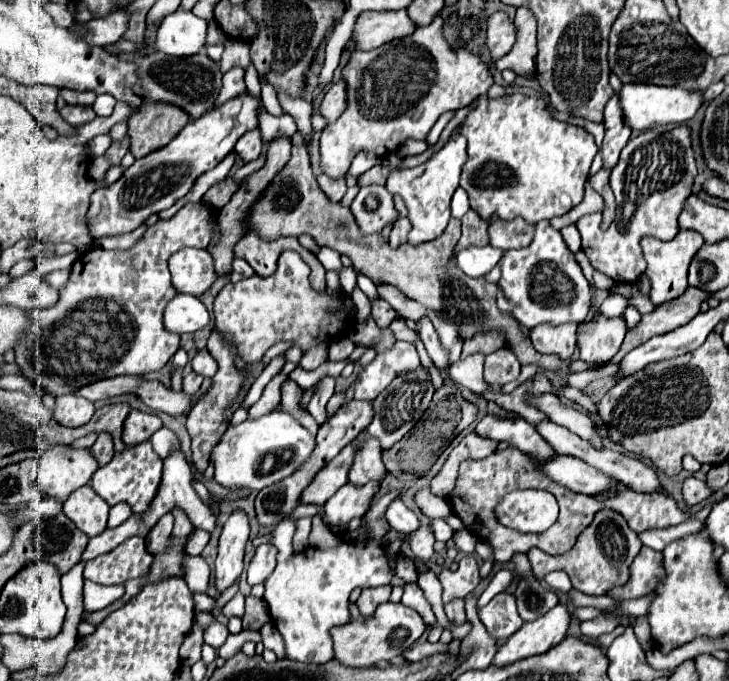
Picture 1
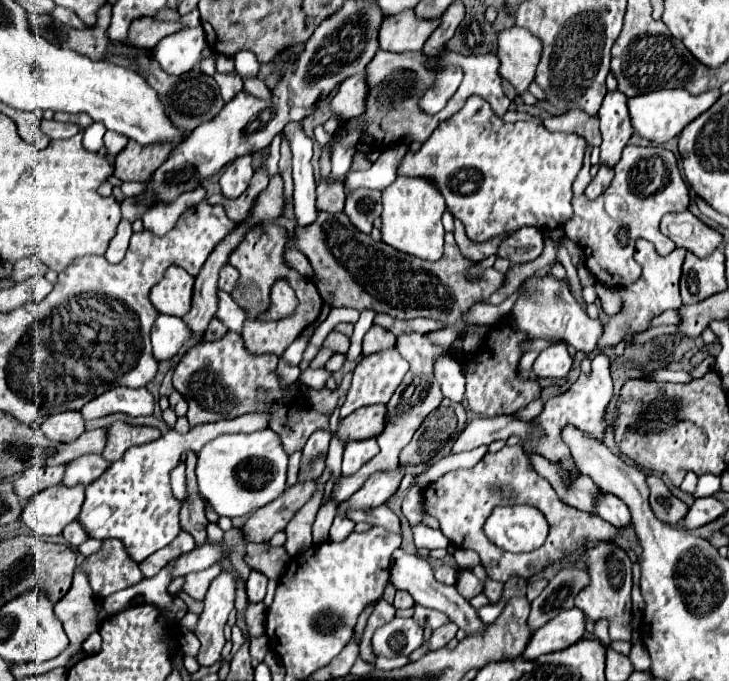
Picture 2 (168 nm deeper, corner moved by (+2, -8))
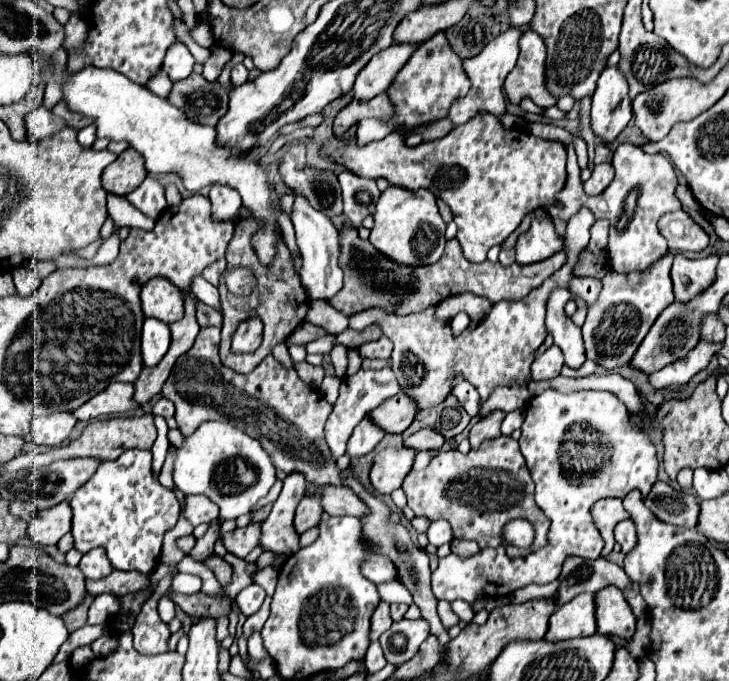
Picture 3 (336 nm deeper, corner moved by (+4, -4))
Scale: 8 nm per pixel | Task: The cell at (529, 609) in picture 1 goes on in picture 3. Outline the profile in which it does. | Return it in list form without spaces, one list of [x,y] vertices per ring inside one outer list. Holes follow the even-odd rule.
[[[568,557],[568,561],[564,561],[564,565],[562,565],[560,587],[558,587],[556,595],[554,595],[554,603],[556,603],[556,607],[562,607],[564,603],[568,603],[570,599],[574,599],[576,595],[580,595],[580,593],[594,593],[594,591],[602,589],[604,585],[616,585],[616,587],[620,587],[622,593],[624,593],[624,597],[626,597],[626,601],[628,601],[628,605],[630,605],[632,611],[634,611],[636,619],[644,619],[646,603],[644,603],[644,599],[640,597],[638,585],[624,573],[622,567],[614,565],[612,561],[608,561],[608,559],[604,559],[604,557],[598,557],[598,559],[594,559],[594,561],[590,561],[590,559],[580,559],[580,557]]]

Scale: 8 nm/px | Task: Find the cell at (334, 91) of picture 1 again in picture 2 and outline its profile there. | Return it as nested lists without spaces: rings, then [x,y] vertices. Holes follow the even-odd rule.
[[[356,73],[348,77],[340,87],[338,93],[334,95],[330,107],[334,115],[342,117],[342,121],[360,117],[366,111],[366,95],[368,95],[368,81],[366,73]]]

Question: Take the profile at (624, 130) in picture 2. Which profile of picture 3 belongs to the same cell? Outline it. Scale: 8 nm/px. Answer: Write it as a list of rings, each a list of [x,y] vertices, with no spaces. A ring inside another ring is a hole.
[[[606,67],[592,95],[592,131],[600,143],[614,141],[632,119],[628,83],[618,67]]]

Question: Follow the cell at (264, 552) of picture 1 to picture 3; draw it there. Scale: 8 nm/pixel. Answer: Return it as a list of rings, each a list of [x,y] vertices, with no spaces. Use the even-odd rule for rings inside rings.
[[[250,585],[246,589],[242,589],[238,595],[236,595],[236,603],[238,607],[242,609],[242,613],[248,617],[252,613],[256,613],[264,601],[264,589],[258,587],[258,585]]]

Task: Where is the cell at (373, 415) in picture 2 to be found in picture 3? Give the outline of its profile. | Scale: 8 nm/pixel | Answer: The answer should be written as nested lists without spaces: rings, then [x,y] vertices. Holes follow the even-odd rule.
[[[400,391],[398,395],[378,405],[372,413],[368,413],[368,417],[386,433],[402,433],[416,417],[414,401]]]

